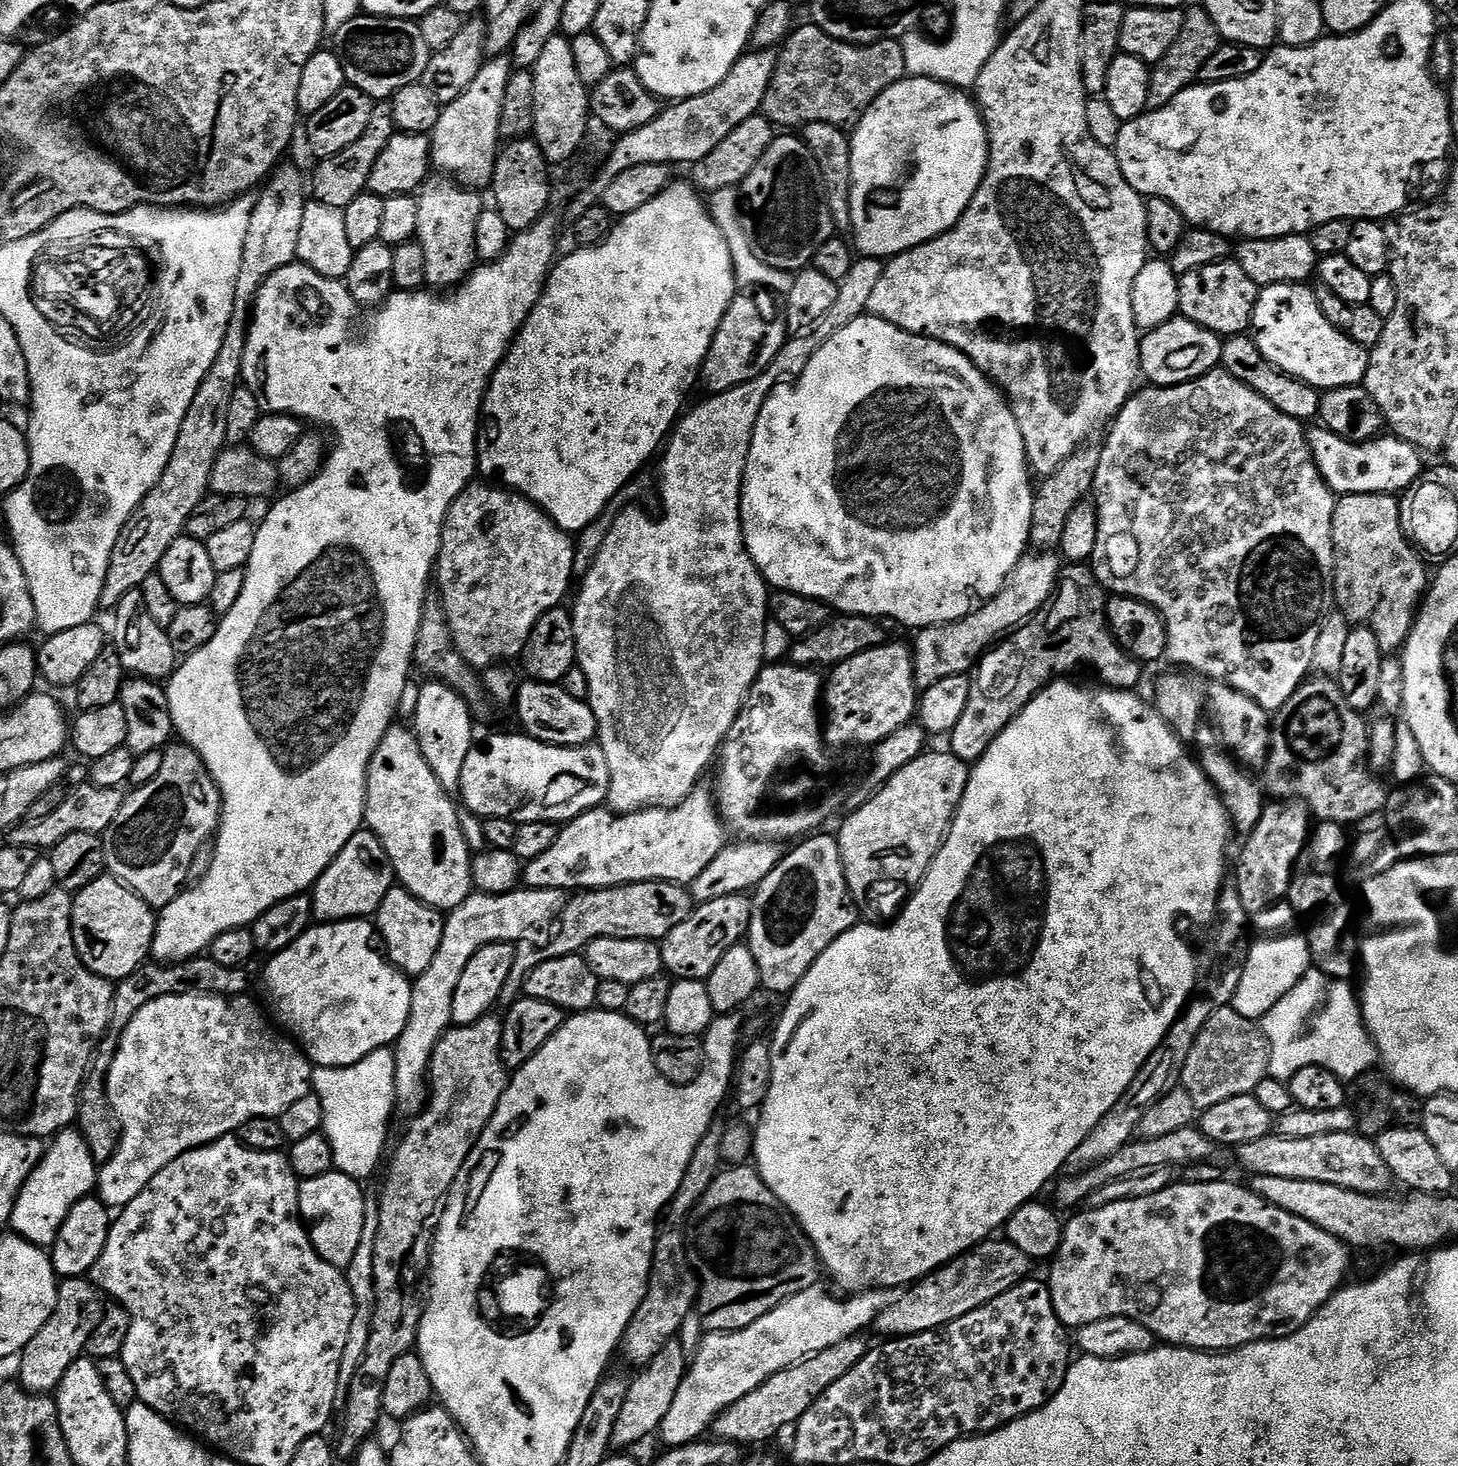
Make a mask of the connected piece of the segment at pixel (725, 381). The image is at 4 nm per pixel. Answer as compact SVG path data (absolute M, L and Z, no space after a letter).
M737 294L730 302L730 306L726 310L726 314L722 318L722 322L718 326L718 330L714 334L714 338L710 342L710 350L704 359L702 369L702 384L709 389L709 393L725 392L739 384L750 382L754 378L758 378L758 374L762 374L766 370L766 366L770 366L770 362L774 362L774 358L778 354L778 350L786 339L786 329L779 319L767 320L764 312L744 294Z

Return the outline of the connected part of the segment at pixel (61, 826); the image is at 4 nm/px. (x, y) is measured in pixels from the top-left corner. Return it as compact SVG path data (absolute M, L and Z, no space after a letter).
M91 782L80 784L69 791L62 806L41 820L21 822L7 833L7 843L14 846L26 846L37 850L51 850L62 838L70 834L94 834L100 836L108 831L108 827L118 818L118 810L122 810L125 793L120 788L103 788Z

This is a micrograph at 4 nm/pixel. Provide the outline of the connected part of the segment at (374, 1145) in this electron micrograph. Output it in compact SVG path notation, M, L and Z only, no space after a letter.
M391 1047L374 1050L362 1062L345 1068L316 1068L312 1074L314 1094L322 1102L324 1127L322 1129L334 1150L334 1168L344 1172L351 1180L367 1182L380 1164L384 1152L384 1139L388 1136L388 1119L394 1116L396 1103L396 1053Z

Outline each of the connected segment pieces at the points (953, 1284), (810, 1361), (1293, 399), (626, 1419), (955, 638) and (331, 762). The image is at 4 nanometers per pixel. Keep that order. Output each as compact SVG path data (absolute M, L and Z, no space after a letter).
M1006 1238L986 1239L931 1276L911 1285L903 1294L897 1295L894 1303L886 1306L882 1314L878 1314L874 1328L880 1331L884 1338L935 1332L936 1329L944 1328L950 1322L986 1306L986 1302L1006 1294L1006 1290L1029 1279L1033 1275L1032 1268L1034 1261L1022 1254L1022 1250L1018 1250L1018 1246L1014 1246Z
M857 1334L846 1338L842 1342L834 1342L834 1346L826 1346L818 1354L808 1356L800 1360L797 1364L792 1364L786 1370L778 1370L778 1374L771 1376L762 1386L758 1386L746 1398L738 1398L734 1406L730 1406L712 1423L710 1432L717 1441L727 1442L737 1446L744 1444L764 1444L767 1440L772 1440L783 1428L791 1429L797 1420L814 1406L814 1402L838 1378L850 1374L862 1358L866 1358L870 1347L869 1341L864 1341L863 1335Z
M1241 334L1229 336L1222 343L1222 354L1220 355L1219 367L1225 372L1229 372L1238 382L1250 386L1254 394L1266 398L1274 410L1286 414L1290 418L1301 422L1315 421L1320 414L1321 393L1317 389L1311 388L1309 384L1303 384L1298 378L1288 376L1280 368L1276 368L1258 350L1255 340L1251 335Z
M677 1338L666 1342L649 1364L643 1365L636 1377L631 1377L626 1402L618 1414L618 1423L614 1425L612 1448L616 1450L632 1450L635 1444L643 1442L647 1436L655 1437L660 1431L674 1397L678 1394L678 1386L682 1386L682 1378L688 1373L690 1352L684 1349L683 1339Z
M1026 554L1014 566L1002 590L991 600L984 601L968 616L952 624L936 624L932 628L921 628L915 633L916 644L912 653L916 671L917 689L923 690L942 682L942 678L954 678L971 673L979 659L1001 638L1028 623L1052 599L1056 585L1061 579L1062 560L1056 554Z
M541 218L533 228L527 228L524 232L515 233L515 235L511 237L507 250L504 251L497 260L491 261L487 266L477 267L472 275L469 276L463 284L459 285L459 287L457 287L451 294L433 294L428 290L417 290L414 292L401 292L396 290L393 291L392 295L375 310L365 310L361 308L358 302L354 302L354 298L348 292L347 283L326 278L322 274L310 270L306 265L299 262L282 266L282 270L270 274L270 278L266 278L266 282L258 290L256 303L252 305L252 314L248 326L248 337L246 338L246 350L242 354L242 370L240 371L240 375L242 377L243 387L249 388L251 392L256 395L258 398L258 406L265 413L275 414L277 416L294 416L297 420L307 422L312 426L320 426L316 424L329 424L329 426L332 427L333 434L336 435L336 445L334 445L333 448L331 445L330 451L327 453L324 461L324 467L321 468L319 474L316 475L310 483L303 484L301 488L297 488L284 494L288 496L282 497L283 495L281 495L279 499L275 501L277 504L265 514L264 528L262 524L262 526L257 527L256 530L256 537L254 538L254 554L250 554L250 562L248 563L248 567L244 574L242 598L238 598L238 602L234 602L234 610L227 612L219 623L217 623L214 638L210 638L210 642L206 642L206 646L202 646L202 650L198 650L193 656L183 657L182 663L167 681L166 691L168 693L168 701L170 702L170 714L172 715L172 726L175 735L179 737L183 743L187 744L188 747L193 748L193 750L195 750L202 758L202 762L205 766L208 767L208 773L212 775L214 782L220 787L220 803L222 807L220 809L220 826L218 829L218 835L214 840L216 845L216 849L214 850L214 862L211 863L210 870L207 871L205 877L195 881L191 886L185 887L180 895L174 898L174 902L170 902L166 907L159 909L156 922L156 933L154 934L154 942L152 943L152 956L155 957L157 961L183 962L193 959L207 950L214 942L214 938L218 938L218 934L226 934L226 930L249 927L262 914L266 914L266 910L270 910L270 906L274 906L278 902L282 902L291 896L298 896L307 893L309 889L315 885L316 879L318 879L318 877L330 866L330 862L334 862L334 858L340 853L342 846L346 846L346 842L350 842L350 838L354 838L354 834L361 831L362 825L364 824L364 803L366 802L366 786L368 785L368 767L372 761L374 750L378 750L378 742L382 742L382 738L387 734L388 729L392 727L394 721L397 719L402 692L404 691L406 684L409 682L410 677L413 675L411 672L414 672L416 639L418 638L420 623L424 617L424 609L430 600L430 597L428 597L428 584L430 588L430 585L434 580L436 560L440 556L440 539L444 533L444 520L448 517L448 511L450 510L452 503L464 493L465 488L467 488L469 484L473 483L475 477L472 475L476 472L476 431L478 431L479 428L481 431L482 428L482 409L486 404L488 384L491 382L492 376L496 372L496 367L502 363L505 354L508 353L509 344L515 340L516 335L520 332L520 327L526 322L530 310L534 310L534 306L538 302L538 298L544 289L544 283L547 282L548 274L552 271L554 261L558 256L558 228L556 232L555 222L548 219L549 218Z

